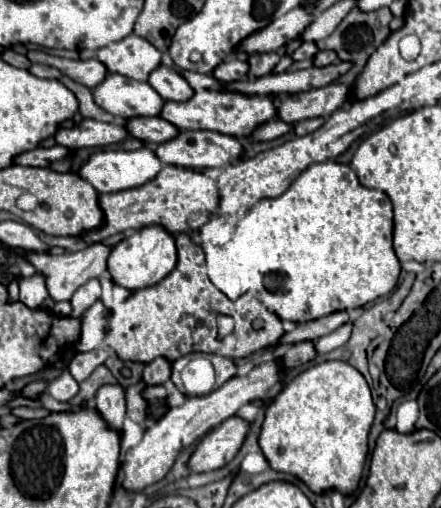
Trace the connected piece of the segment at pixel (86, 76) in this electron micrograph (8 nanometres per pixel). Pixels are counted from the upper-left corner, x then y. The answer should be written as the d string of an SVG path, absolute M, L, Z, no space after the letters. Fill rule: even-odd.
M30 50L26 56L28 56L30 62L40 62L40 64L58 68L64 76L70 76L72 80L76 80L80 84L86 84L88 88L96 88L108 74L106 66L98 58L70 60L70 58L50 56L50 54L42 52L42 50Z

